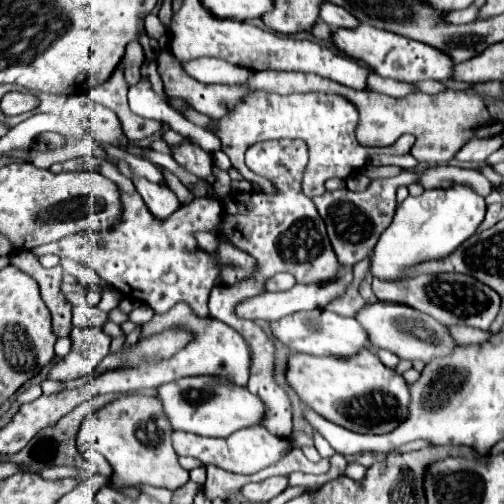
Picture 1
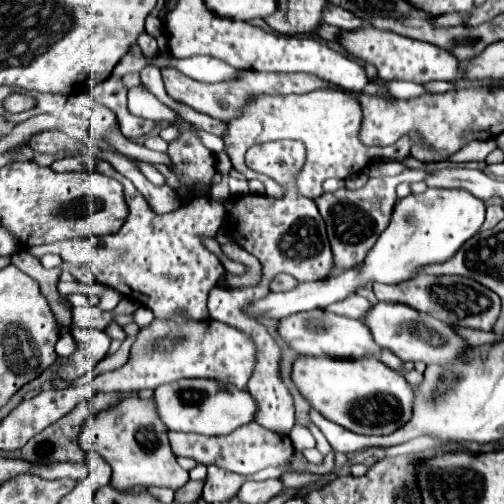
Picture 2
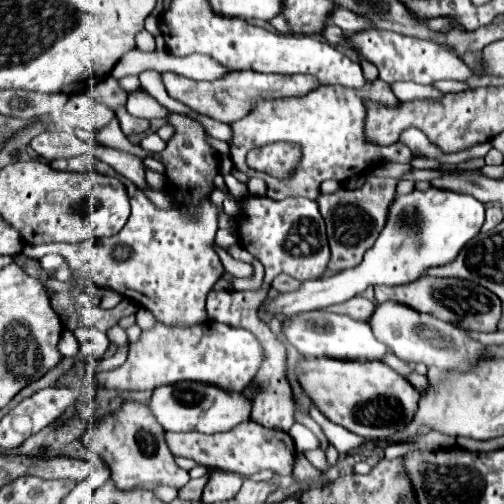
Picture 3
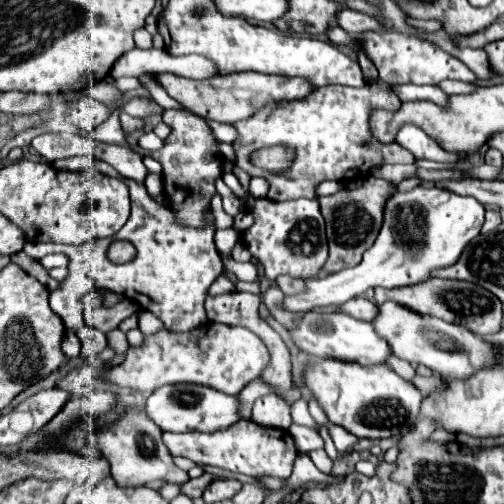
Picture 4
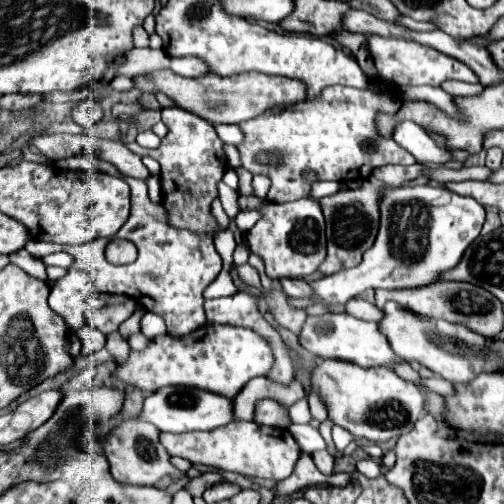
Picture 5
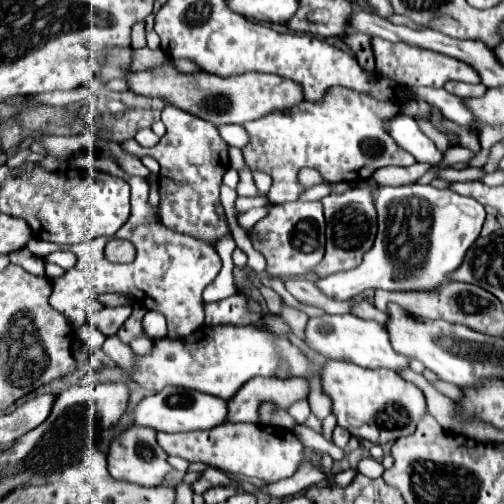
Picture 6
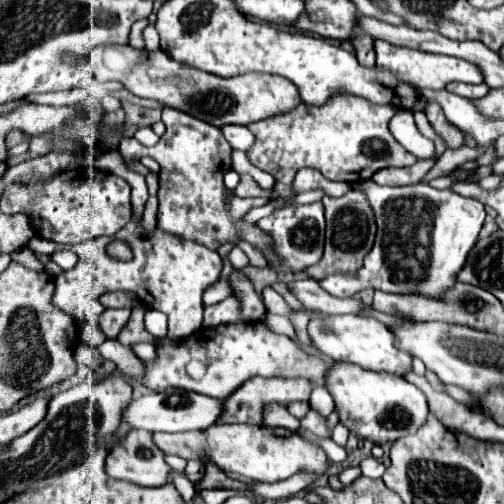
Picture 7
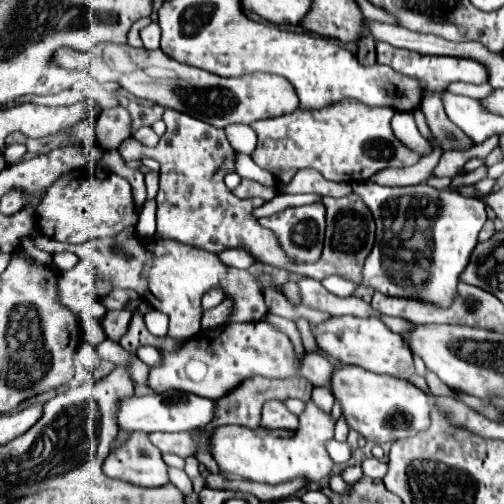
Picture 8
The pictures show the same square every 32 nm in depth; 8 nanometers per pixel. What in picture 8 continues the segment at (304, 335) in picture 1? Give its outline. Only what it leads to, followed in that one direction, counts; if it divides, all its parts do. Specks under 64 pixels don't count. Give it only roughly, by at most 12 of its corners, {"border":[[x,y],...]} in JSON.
{"border":[[378,318],[310,324],[318,348],[408,380],[412,354]]}

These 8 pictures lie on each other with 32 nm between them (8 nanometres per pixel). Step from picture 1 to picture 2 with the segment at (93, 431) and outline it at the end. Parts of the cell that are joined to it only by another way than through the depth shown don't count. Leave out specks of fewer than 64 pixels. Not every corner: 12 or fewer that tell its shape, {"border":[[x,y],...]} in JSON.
{"border":[[152,398],[90,416],[80,448],[112,466],[112,486],[188,482]]}

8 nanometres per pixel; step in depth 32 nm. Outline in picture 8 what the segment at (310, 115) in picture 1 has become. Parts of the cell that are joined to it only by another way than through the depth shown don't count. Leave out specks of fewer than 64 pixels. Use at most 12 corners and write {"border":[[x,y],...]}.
{"border":[[340,100],[250,124],[252,160],[360,182],[420,160],[392,108]]}

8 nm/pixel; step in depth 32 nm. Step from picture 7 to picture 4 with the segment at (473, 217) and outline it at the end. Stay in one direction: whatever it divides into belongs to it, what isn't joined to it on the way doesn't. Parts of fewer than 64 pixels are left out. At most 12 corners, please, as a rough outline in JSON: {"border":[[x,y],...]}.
{"border":[[394,192],[364,260],[284,296],[288,312],[344,304],[452,266],[480,234],[472,196]]}

